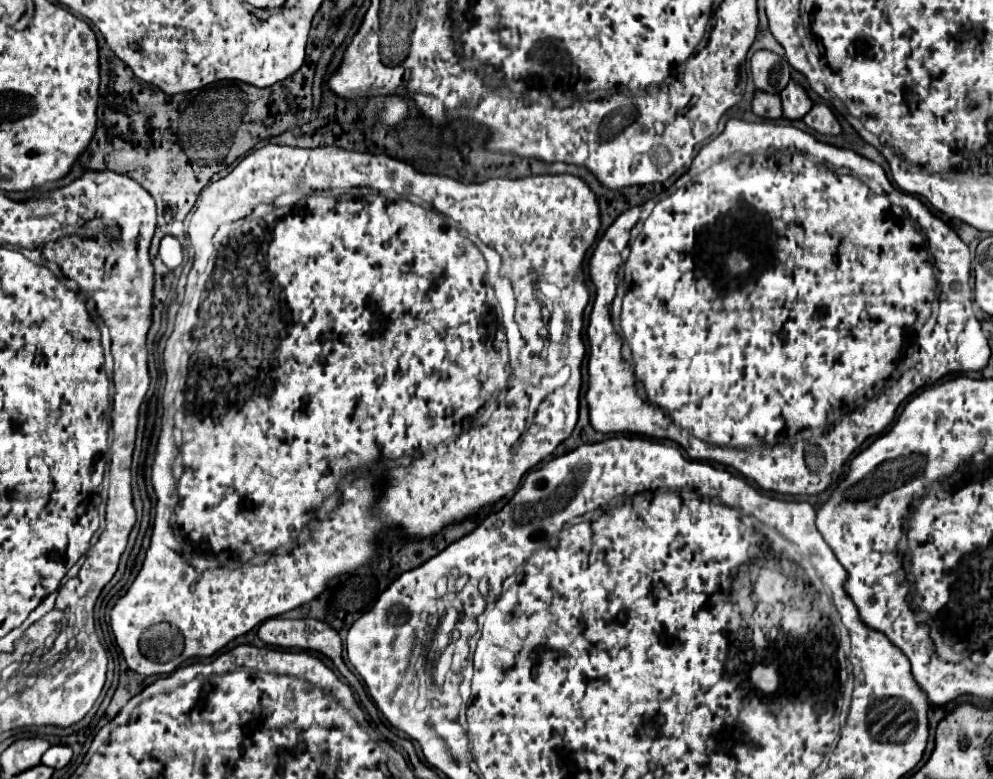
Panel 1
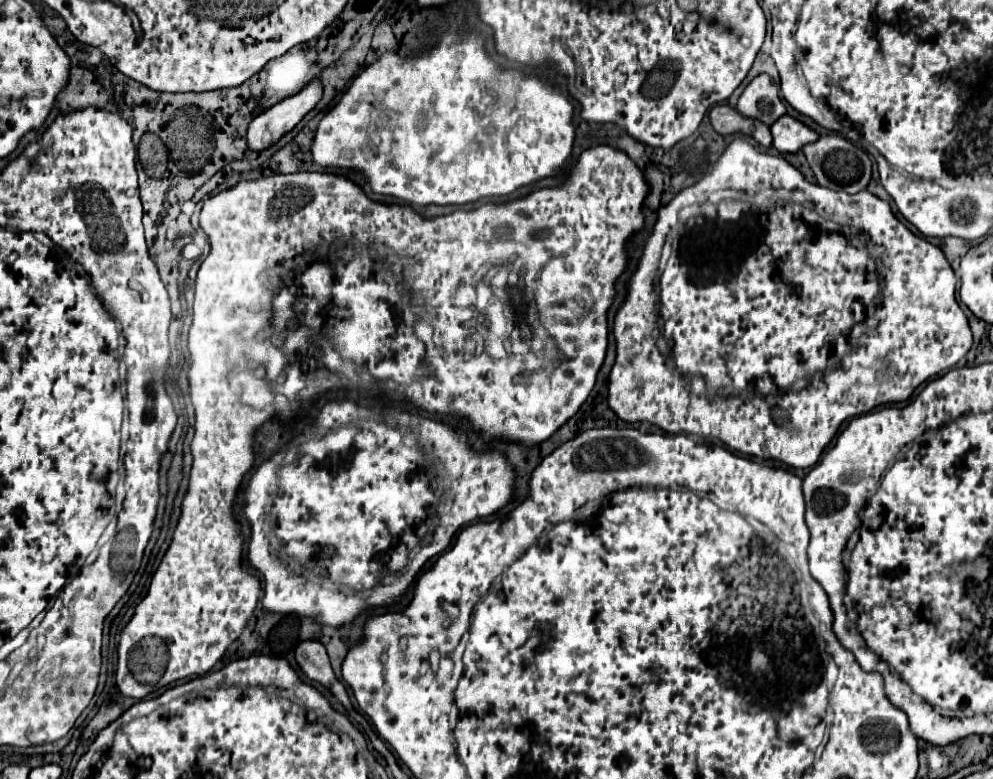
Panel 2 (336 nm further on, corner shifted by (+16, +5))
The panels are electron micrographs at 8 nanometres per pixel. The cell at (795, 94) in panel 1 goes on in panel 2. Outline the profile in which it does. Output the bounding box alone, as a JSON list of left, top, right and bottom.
[772,114,818,152]

